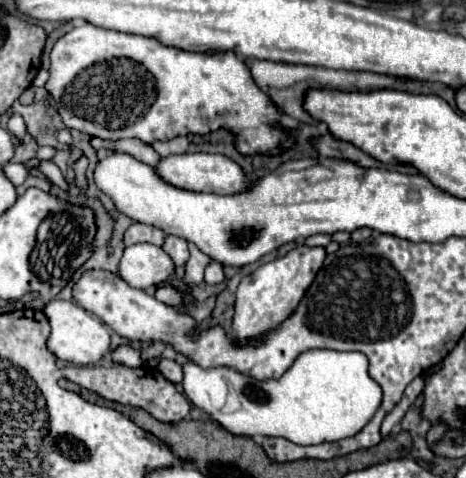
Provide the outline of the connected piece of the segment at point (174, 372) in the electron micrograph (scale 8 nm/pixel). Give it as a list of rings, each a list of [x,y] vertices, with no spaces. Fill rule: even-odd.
[[[161,359],[161,363],[157,365],[157,369],[161,371],[163,377],[167,377],[169,381],[173,383],[181,383],[183,381],[183,371],[181,371],[181,365],[175,363],[175,361],[169,361],[169,359]]]

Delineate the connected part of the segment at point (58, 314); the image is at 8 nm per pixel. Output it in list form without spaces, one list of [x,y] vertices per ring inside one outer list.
[[[53,299],[43,313],[47,315],[51,323],[51,337],[47,341],[51,353],[59,357],[61,361],[75,363],[75,365],[95,365],[111,345],[111,331],[105,323],[101,323],[97,317],[93,317],[89,311],[81,311],[79,305],[73,301],[61,301]]]

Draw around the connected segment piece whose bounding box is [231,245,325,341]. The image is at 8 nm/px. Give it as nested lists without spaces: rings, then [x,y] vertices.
[[[297,245],[287,255],[277,257],[245,275],[237,289],[231,335],[237,341],[251,341],[253,337],[263,337],[263,333],[269,333],[269,329],[273,329],[273,325],[279,325],[285,317],[289,317],[289,313],[293,313],[301,297],[305,295],[305,289],[311,285],[317,269],[321,269],[323,259],[325,247]]]

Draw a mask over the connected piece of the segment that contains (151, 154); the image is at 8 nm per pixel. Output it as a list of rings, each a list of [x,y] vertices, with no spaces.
[[[119,139],[119,141],[101,141],[99,143],[105,151],[113,151],[113,153],[129,153],[131,157],[139,159],[141,163],[147,165],[157,165],[159,155],[155,153],[155,149],[149,143],[143,143],[139,139]]]

